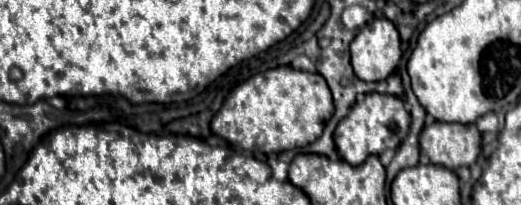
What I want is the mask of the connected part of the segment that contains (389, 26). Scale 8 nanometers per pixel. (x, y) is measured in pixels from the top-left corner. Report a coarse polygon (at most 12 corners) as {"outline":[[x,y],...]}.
{"outline":[[370,20],[350,44],[354,74],[388,78],[402,56],[396,26]]}

